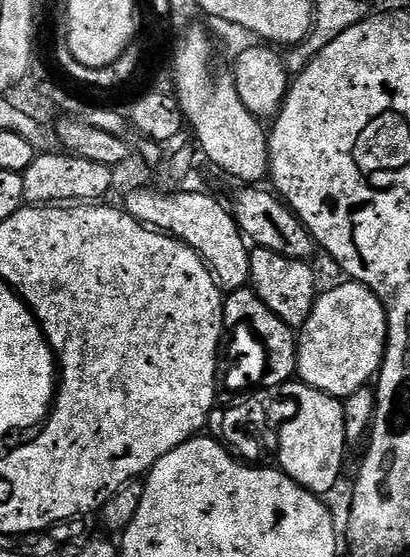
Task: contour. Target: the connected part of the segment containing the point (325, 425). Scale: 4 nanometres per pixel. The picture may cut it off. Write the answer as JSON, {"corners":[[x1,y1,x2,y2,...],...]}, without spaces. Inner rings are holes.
{"corners":[[301,382,283,384,280,392,298,403,298,413,278,428,277,467,309,492,323,494,332,491,342,476,342,463,346,460,348,447,343,401]]}

